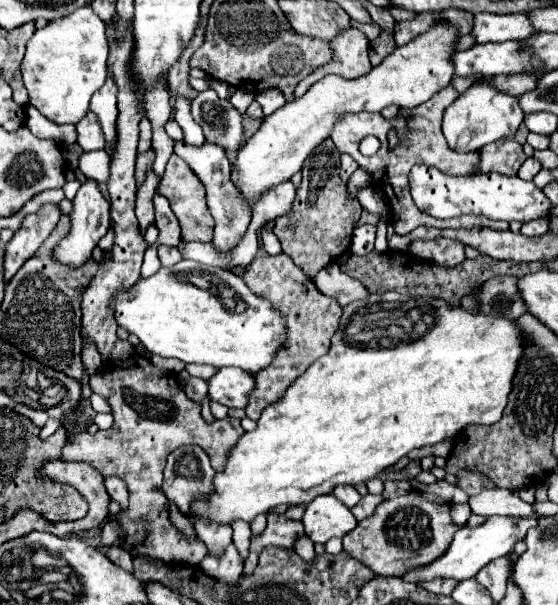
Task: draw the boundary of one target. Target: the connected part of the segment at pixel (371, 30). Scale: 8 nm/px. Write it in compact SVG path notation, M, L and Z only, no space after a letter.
M351 19L351 26L363 32L370 41L376 39L382 32L380 26L375 22L363 24Z

